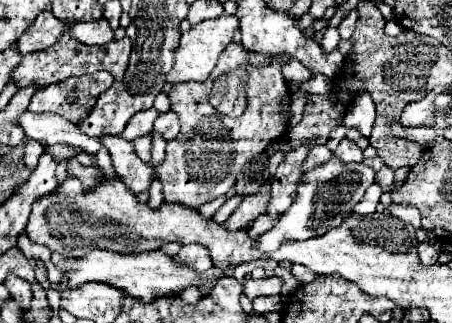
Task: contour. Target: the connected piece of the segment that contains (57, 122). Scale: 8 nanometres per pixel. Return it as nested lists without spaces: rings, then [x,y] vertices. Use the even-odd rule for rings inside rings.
[[[23,113],[17,119],[17,125],[25,129],[25,135],[43,143],[43,145],[55,145],[55,143],[69,143],[83,147],[89,155],[97,155],[101,149],[101,141],[85,135],[77,125],[71,125],[63,121],[63,117],[53,113]]]

